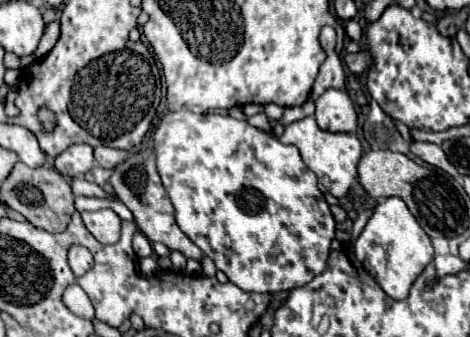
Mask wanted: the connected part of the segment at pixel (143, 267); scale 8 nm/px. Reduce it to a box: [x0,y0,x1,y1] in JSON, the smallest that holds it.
[138,256,158,276]

